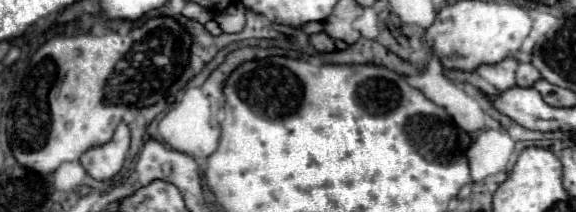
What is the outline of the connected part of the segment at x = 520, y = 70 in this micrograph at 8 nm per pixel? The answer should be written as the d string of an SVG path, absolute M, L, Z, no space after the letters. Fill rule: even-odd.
M519 64L517 66L517 86L533 86L535 80L539 80L539 70L531 64Z

